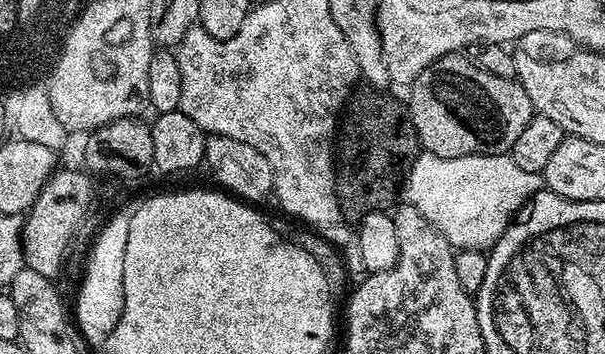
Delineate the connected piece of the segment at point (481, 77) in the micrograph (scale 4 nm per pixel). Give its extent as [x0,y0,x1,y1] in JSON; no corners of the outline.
[411,53,535,155]

